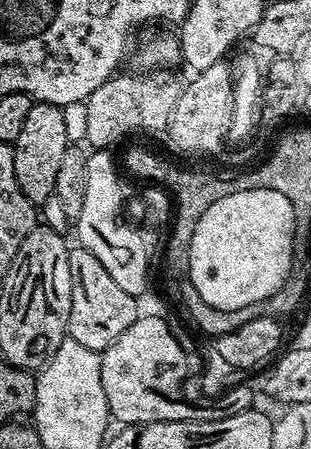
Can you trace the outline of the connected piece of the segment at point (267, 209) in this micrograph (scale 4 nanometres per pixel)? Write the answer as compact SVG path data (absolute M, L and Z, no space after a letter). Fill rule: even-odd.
M249 185L240 195L228 195L221 202L205 208L199 225L188 237L188 282L199 289L199 297L215 309L239 313L247 305L271 297L287 281L292 265L292 241L295 233L295 213L291 201L270 187Z

